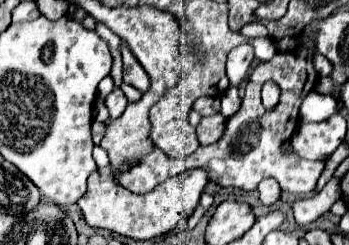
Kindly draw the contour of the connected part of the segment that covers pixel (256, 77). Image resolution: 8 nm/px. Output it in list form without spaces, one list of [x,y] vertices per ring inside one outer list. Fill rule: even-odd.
[[[299,49],[295,53],[277,53],[271,61],[259,63],[253,69],[245,87],[241,109],[229,117],[229,121],[225,123],[225,133],[217,143],[199,147],[191,157],[185,157],[181,161],[169,161],[161,153],[161,149],[155,147],[135,167],[119,175],[119,185],[131,193],[143,195],[149,193],[161,181],[175,177],[187,169],[205,169],[209,181],[217,183],[219,187],[237,187],[243,191],[253,191],[257,189],[261,179],[273,177],[287,193],[299,195],[313,191],[324,169],[324,161],[303,159],[295,151],[285,151],[283,143],[289,141],[293,131],[297,129],[299,105],[303,97],[315,89],[315,83],[317,83],[317,71],[313,69],[313,51],[309,53],[307,49]],[[265,81],[275,81],[281,87],[281,101],[269,113],[261,105],[261,85]]]

